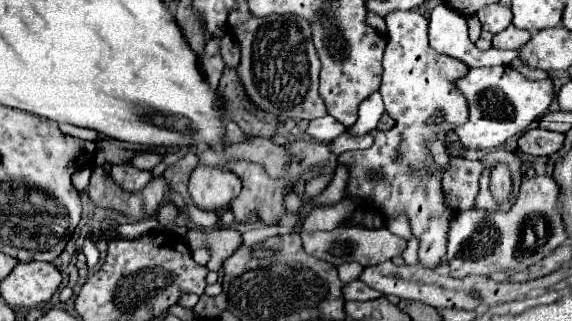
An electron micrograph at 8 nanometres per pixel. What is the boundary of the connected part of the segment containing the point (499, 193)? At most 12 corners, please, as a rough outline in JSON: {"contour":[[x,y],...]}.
{"contour":[[492,164],[490,192],[498,204],[512,194],[506,164]]}

